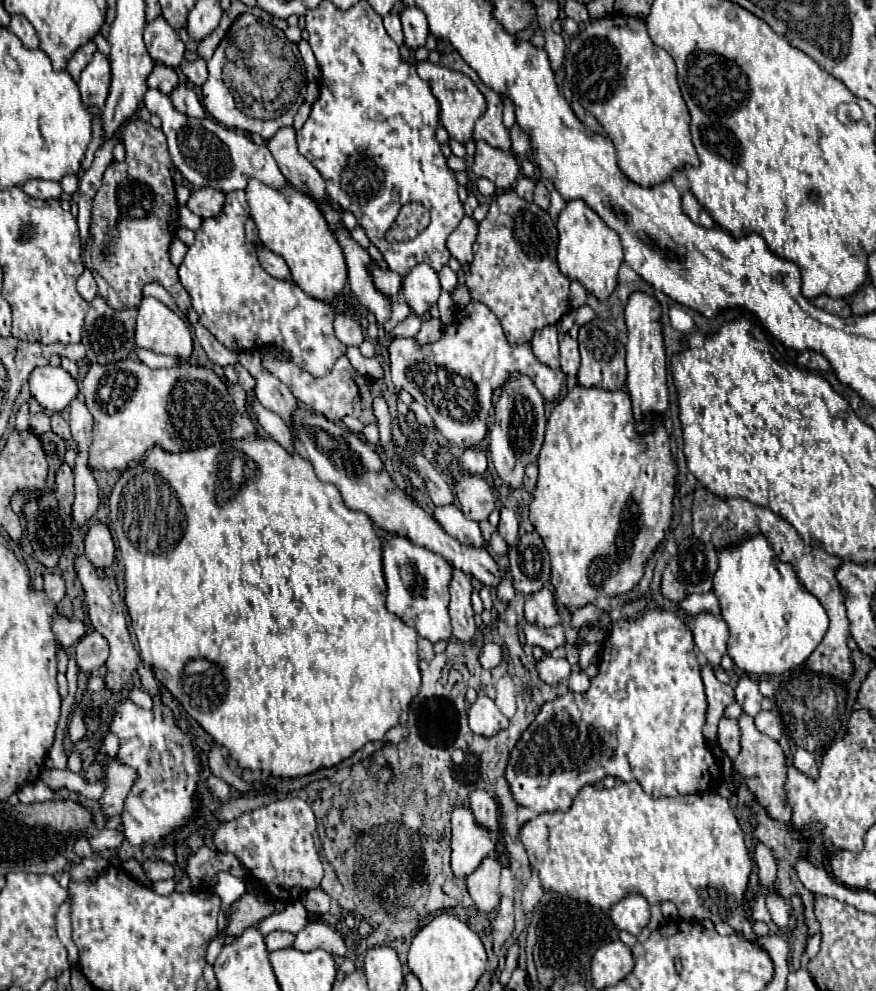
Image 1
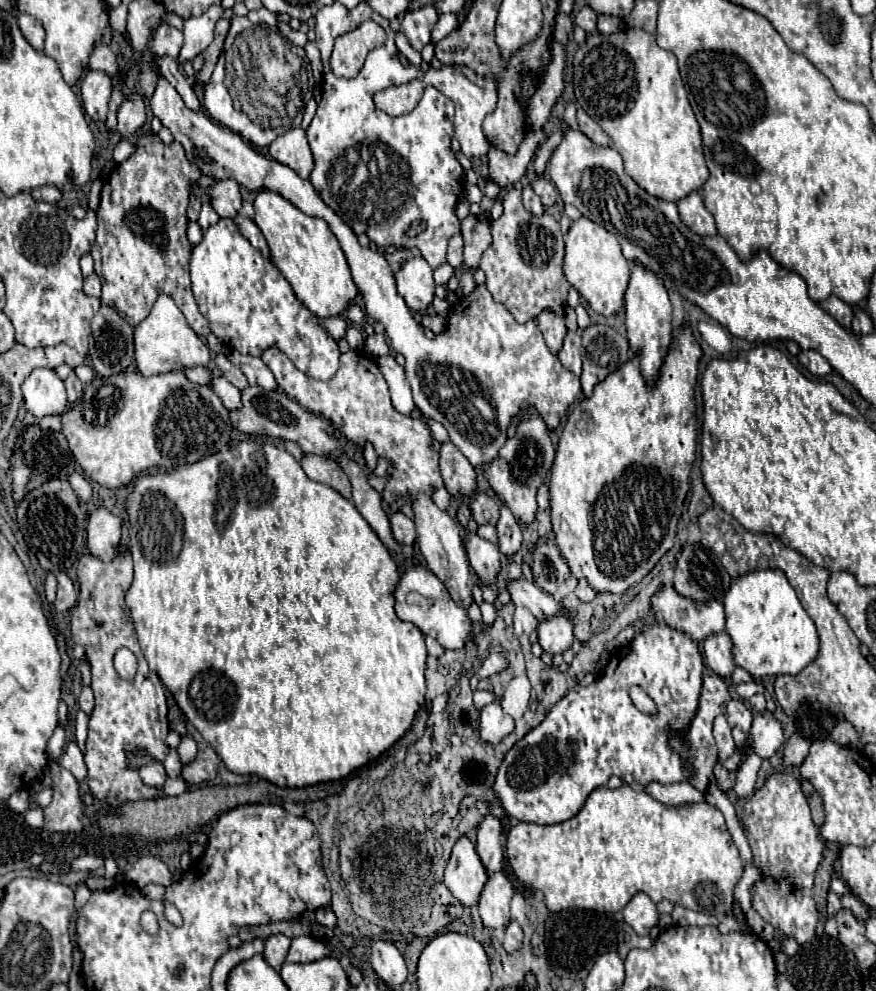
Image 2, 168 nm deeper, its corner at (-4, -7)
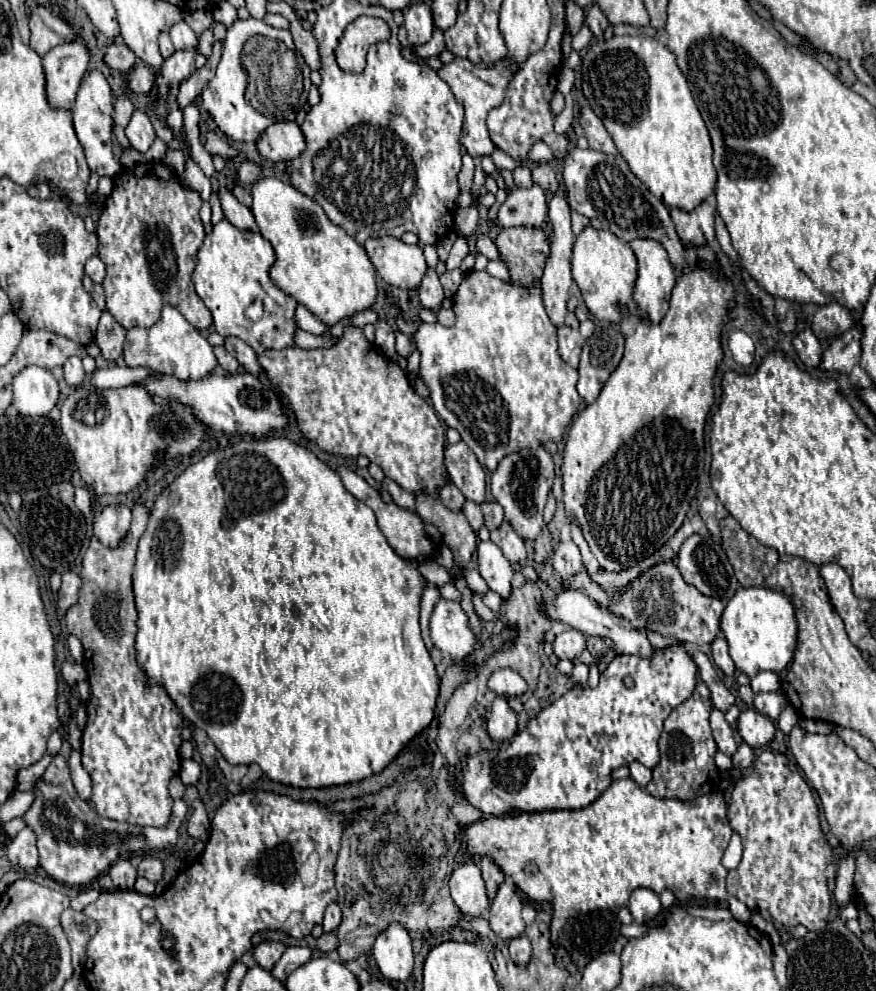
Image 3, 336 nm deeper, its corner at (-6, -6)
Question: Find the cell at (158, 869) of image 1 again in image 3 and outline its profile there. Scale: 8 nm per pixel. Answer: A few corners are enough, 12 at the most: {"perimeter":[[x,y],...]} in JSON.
{"perimeter":[[145,857],[137,869],[139,877],[159,883],[163,863],[157,857]]}

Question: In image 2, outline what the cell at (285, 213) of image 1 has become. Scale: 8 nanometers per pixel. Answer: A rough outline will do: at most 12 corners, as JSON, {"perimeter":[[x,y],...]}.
{"perimeter":[[253,200],[271,260],[317,318],[357,298],[323,218]]}

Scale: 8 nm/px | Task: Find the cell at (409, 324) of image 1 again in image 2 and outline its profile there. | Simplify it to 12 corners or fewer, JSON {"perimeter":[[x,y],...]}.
{"perimeter":[[423,316],[421,324],[431,328],[435,334],[445,330],[441,316]]}

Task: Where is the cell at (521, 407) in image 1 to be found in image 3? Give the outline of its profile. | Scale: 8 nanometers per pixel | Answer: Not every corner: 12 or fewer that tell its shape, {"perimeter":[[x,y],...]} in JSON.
{"perimeter":[[545,449],[505,455],[491,493],[523,539],[545,527],[555,479]]}

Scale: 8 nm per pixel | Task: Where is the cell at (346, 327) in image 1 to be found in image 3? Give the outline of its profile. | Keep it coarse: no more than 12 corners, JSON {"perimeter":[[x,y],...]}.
{"perimeter":[[297,305],[299,329],[325,337],[329,325]]}

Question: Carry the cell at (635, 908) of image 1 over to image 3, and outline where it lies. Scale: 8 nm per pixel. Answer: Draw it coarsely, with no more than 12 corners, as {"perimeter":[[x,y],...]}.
{"perimeter":[[651,889],[631,893],[629,911],[637,923],[651,923],[661,911]]}

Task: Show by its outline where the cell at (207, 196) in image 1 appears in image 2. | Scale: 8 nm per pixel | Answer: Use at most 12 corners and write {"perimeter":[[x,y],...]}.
{"perimeter":[[233,178],[209,188],[221,218],[235,218],[241,208],[239,184]]}

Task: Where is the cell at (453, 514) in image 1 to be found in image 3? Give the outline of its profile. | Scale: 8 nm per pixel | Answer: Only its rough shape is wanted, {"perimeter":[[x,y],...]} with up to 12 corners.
{"perimeter":[[493,541],[477,545],[477,569],[491,591],[511,595],[511,565]]}

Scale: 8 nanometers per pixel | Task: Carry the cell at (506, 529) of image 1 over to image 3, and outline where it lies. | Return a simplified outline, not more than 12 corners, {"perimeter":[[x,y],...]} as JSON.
{"perimeter":[[509,521],[491,531],[491,541],[511,563],[525,561],[525,541]]}

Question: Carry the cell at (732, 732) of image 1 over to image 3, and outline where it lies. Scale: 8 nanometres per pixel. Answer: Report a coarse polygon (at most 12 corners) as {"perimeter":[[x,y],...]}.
{"perimeter":[[719,709],[711,713],[711,729],[719,751],[733,755],[737,743]]}

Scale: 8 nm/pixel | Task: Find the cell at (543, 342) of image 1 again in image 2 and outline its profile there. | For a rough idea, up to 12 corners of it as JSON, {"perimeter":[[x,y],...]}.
{"perimeter":[[543,310],[537,324],[551,352],[567,334],[563,312]]}

